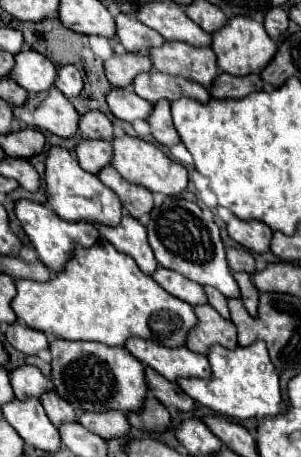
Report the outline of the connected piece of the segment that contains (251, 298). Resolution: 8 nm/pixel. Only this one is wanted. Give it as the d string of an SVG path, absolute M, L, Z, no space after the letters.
M233 274L233 278L237 280L237 284L239 284L239 290L241 290L241 300L243 300L243 304L245 304L245 308L247 308L247 312L251 314L251 316L255 316L257 314L257 300L259 300L259 292L255 290L255 286L253 286L253 282L251 282L251 276L249 274Z

